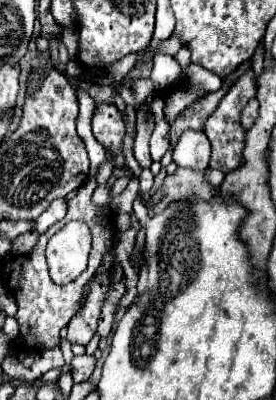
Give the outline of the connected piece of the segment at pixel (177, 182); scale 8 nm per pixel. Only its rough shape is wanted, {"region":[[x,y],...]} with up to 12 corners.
{"region":[[177,168],[159,190],[165,196],[151,204],[155,214],[169,202],[197,194],[211,198],[207,170]]}

